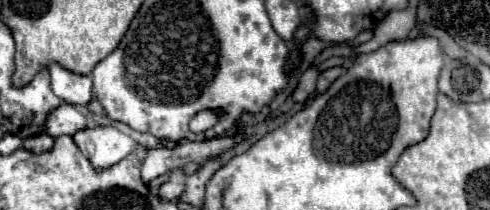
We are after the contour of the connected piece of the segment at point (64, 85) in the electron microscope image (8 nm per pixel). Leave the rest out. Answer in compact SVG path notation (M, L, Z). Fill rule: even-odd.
M59 64L49 66L51 72L51 88L55 96L59 96L67 104L77 104L77 106L87 106L93 98L91 92L91 78L73 74Z

